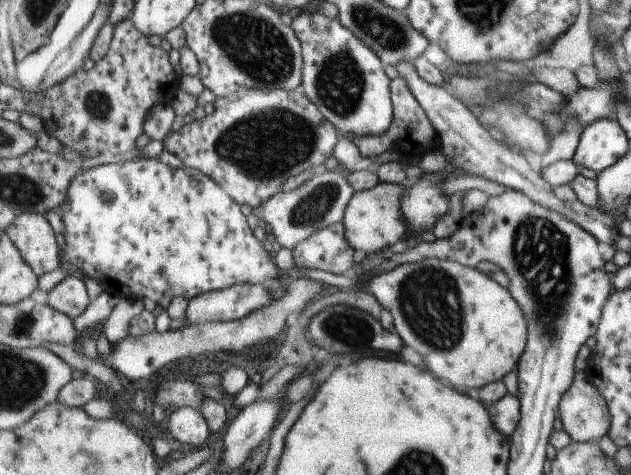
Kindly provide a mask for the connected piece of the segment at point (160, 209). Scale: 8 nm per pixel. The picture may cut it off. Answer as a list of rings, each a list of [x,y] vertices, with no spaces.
[[[137,159],[126,160],[120,163],[109,163],[108,165],[98,165],[86,171],[81,171],[75,179],[72,180],[71,186],[68,188],[68,198],[64,206],[59,208],[58,213],[64,224],[65,244],[62,248],[62,266],[69,273],[77,274],[81,277],[87,276],[108,282],[112,288],[107,288],[105,292],[109,292],[117,298],[128,298],[135,300],[149,298],[155,303],[161,302],[165,296],[173,298],[173,296],[186,296],[189,300],[197,298],[199,295],[205,295],[211,291],[221,290],[222,288],[232,287],[234,284],[254,284],[268,287],[273,284],[273,280],[279,276],[279,268],[277,264],[271,260],[269,256],[269,247],[261,244],[253,229],[247,224],[247,216],[241,212],[241,205],[233,200],[231,195],[225,192],[224,188],[217,184],[210,176],[202,173],[200,170],[187,167],[183,169],[169,168],[167,164],[163,164],[154,159]]]

